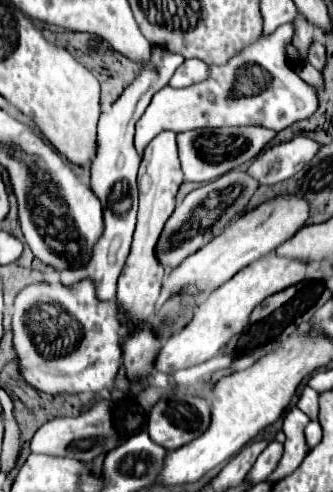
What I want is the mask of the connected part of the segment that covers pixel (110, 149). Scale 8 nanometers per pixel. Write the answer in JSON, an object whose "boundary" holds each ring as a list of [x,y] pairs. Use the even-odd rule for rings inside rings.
{"boundary":[[[151,46],[151,62],[141,64],[135,80],[123,90],[119,100],[111,106],[109,112],[103,112],[97,124],[97,150],[91,164],[91,190],[99,196],[103,204],[103,220],[105,220],[105,232],[103,240],[95,246],[95,256],[91,258],[91,264],[87,268],[79,270],[67,270],[61,272],[61,284],[77,284],[81,280],[91,280],[95,284],[95,294],[99,300],[113,300],[115,288],[117,288],[117,276],[129,256],[131,248],[131,236],[135,230],[135,216],[137,216],[137,168],[139,168],[139,156],[133,146],[135,136],[135,122],[145,112],[147,104],[151,102],[151,96],[167,86],[173,72],[183,64],[183,56],[169,52],[161,46]]]}

